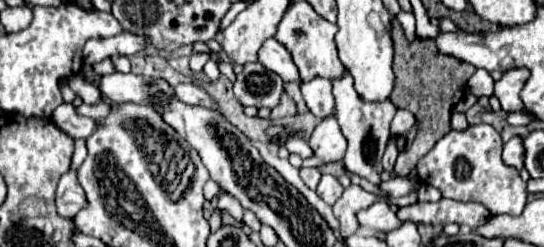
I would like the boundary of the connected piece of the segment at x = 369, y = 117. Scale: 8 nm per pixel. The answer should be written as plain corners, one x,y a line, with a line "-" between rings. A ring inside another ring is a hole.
346,70
346,74
338,80
332,80
334,86
334,100
336,100
336,118
338,124
342,128
342,134
348,140
348,150
344,156
344,166
366,178
372,184
380,184
380,172
382,172
382,154
386,148
386,142
390,138
390,122
396,114
396,106
390,100
384,102
366,102
358,96
358,92
354,90
354,80
350,76
350,72

